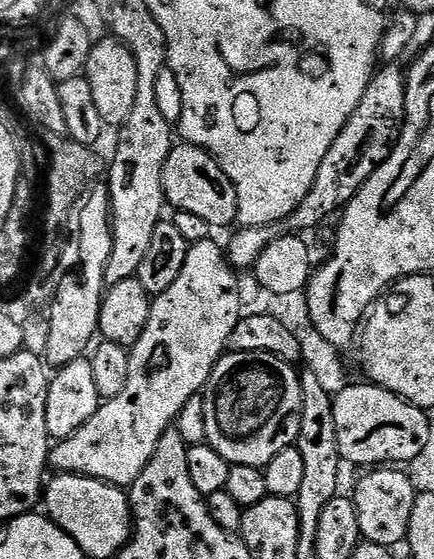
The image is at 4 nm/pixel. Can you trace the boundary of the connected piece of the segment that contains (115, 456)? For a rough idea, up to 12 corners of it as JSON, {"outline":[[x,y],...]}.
{"outline":[[213,237],[150,303],[128,385],[49,465],[129,488],[244,317]]}

